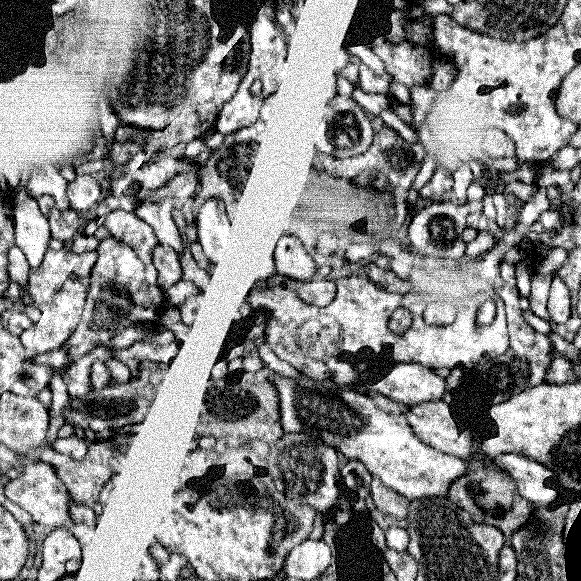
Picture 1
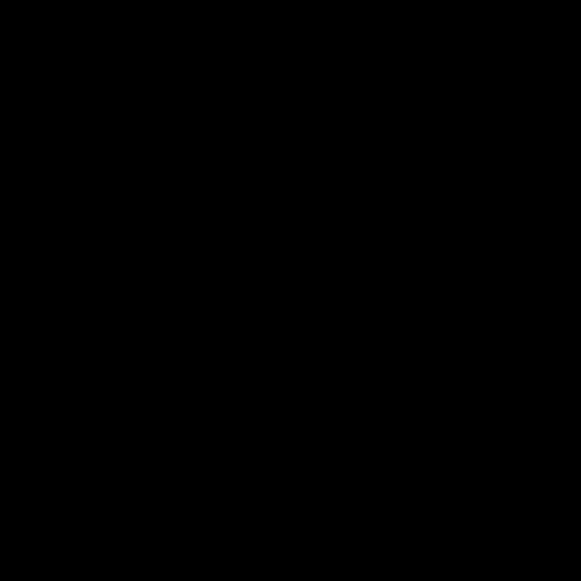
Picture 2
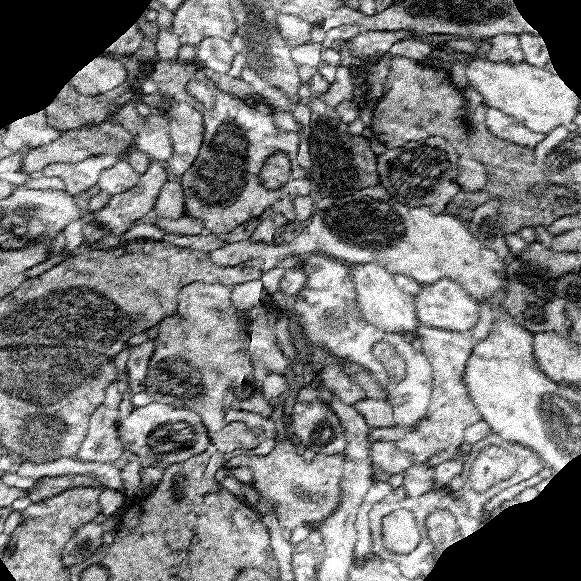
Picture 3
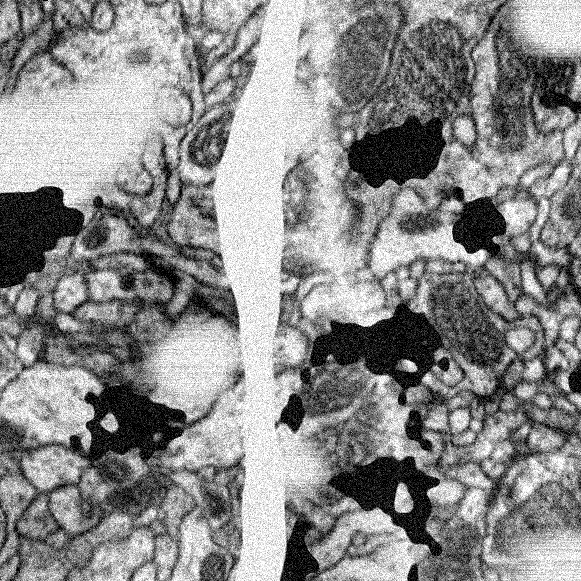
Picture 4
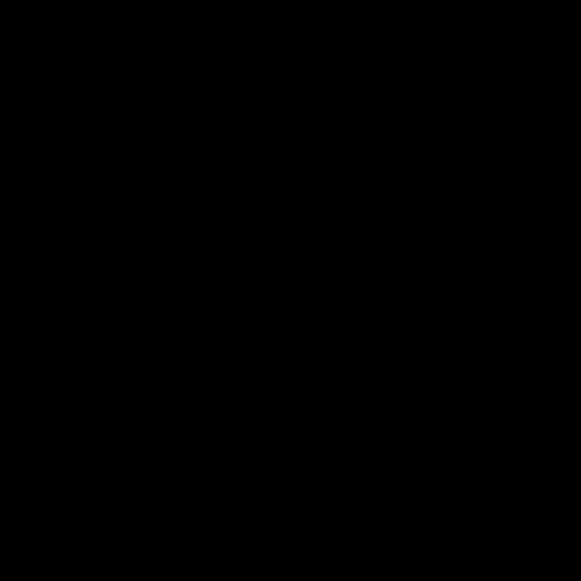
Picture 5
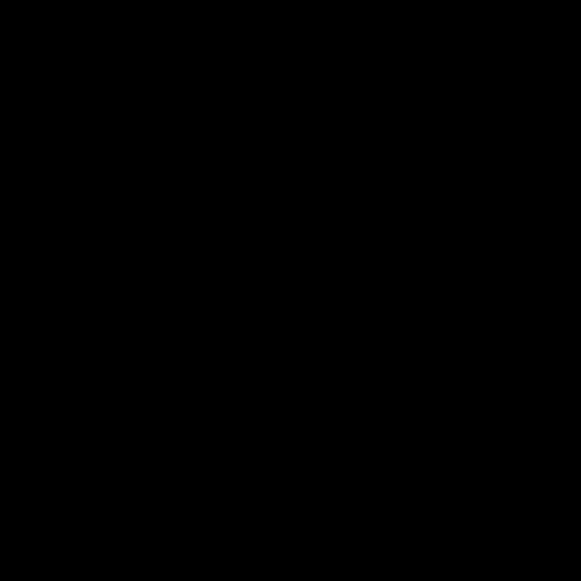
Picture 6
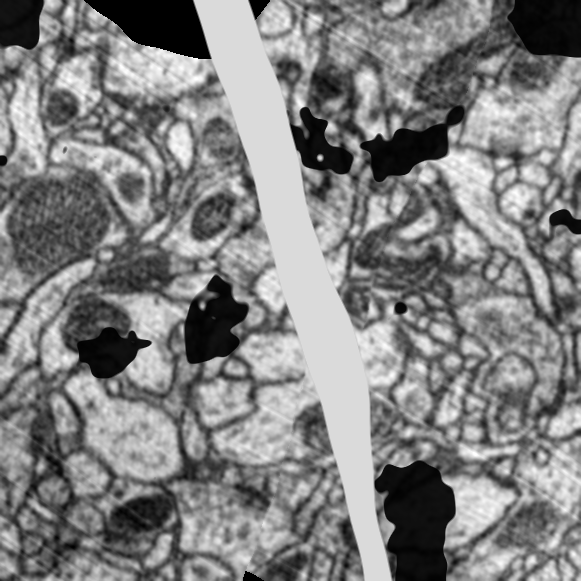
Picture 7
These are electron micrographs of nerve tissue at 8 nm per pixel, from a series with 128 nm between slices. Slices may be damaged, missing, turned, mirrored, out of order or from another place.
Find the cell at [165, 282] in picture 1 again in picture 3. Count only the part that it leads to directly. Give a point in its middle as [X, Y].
[239, 252]

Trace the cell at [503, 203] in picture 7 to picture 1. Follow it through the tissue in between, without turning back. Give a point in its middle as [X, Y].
[83, 193]

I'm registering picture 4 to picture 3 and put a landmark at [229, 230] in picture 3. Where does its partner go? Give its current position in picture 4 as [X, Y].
[401, 279]

